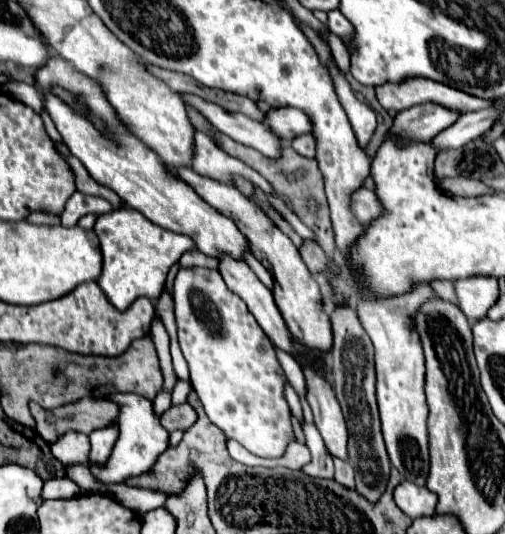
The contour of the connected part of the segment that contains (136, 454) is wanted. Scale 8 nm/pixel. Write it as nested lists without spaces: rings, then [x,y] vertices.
[[[116,393],[108,397],[110,401],[116,401],[120,405],[120,425],[126,425],[126,429],[118,429],[118,439],[114,443],[112,455],[108,459],[108,465],[104,469],[92,469],[92,475],[102,483],[122,483],[126,477],[142,475],[152,469],[156,459],[168,449],[168,437],[170,433],[160,425],[160,419],[154,415],[152,401],[136,395],[136,393]]]

